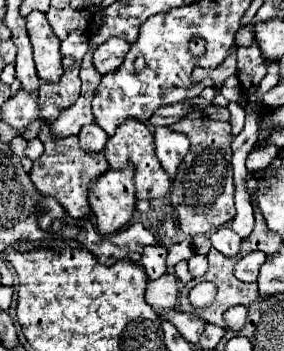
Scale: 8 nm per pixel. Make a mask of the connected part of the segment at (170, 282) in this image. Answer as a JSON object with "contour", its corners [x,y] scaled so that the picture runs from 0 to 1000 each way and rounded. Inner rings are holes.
{"contour":[[[577,783],[521,806],[514,858],[542,880],[613,880],[627,858],[627,795],[613,783]]]}

